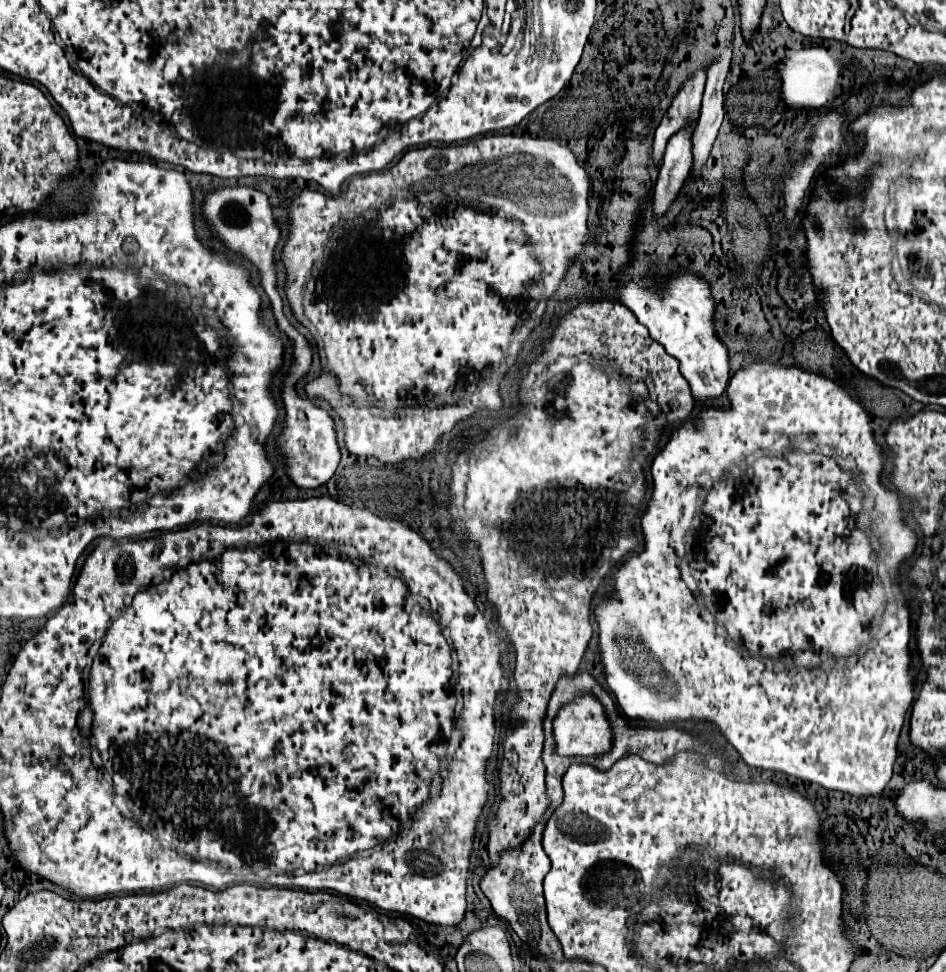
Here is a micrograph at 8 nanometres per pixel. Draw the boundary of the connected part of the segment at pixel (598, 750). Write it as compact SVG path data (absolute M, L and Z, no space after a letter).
M584 690L576 694L576 698L568 700L556 714L554 722L554 752L558 756L566 758L600 758L612 750L614 744L614 732L612 732L612 722L608 720L604 706L600 700L590 692Z

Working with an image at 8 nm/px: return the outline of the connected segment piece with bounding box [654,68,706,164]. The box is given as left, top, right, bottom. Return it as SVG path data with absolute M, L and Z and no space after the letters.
M700 68L686 80L686 84L680 88L678 96L674 96L666 116L662 118L660 126L656 128L654 136L654 160L656 164L662 160L664 148L668 144L668 138L678 132L690 118L696 118L700 112L700 102L704 94L704 82L706 82L706 70Z

